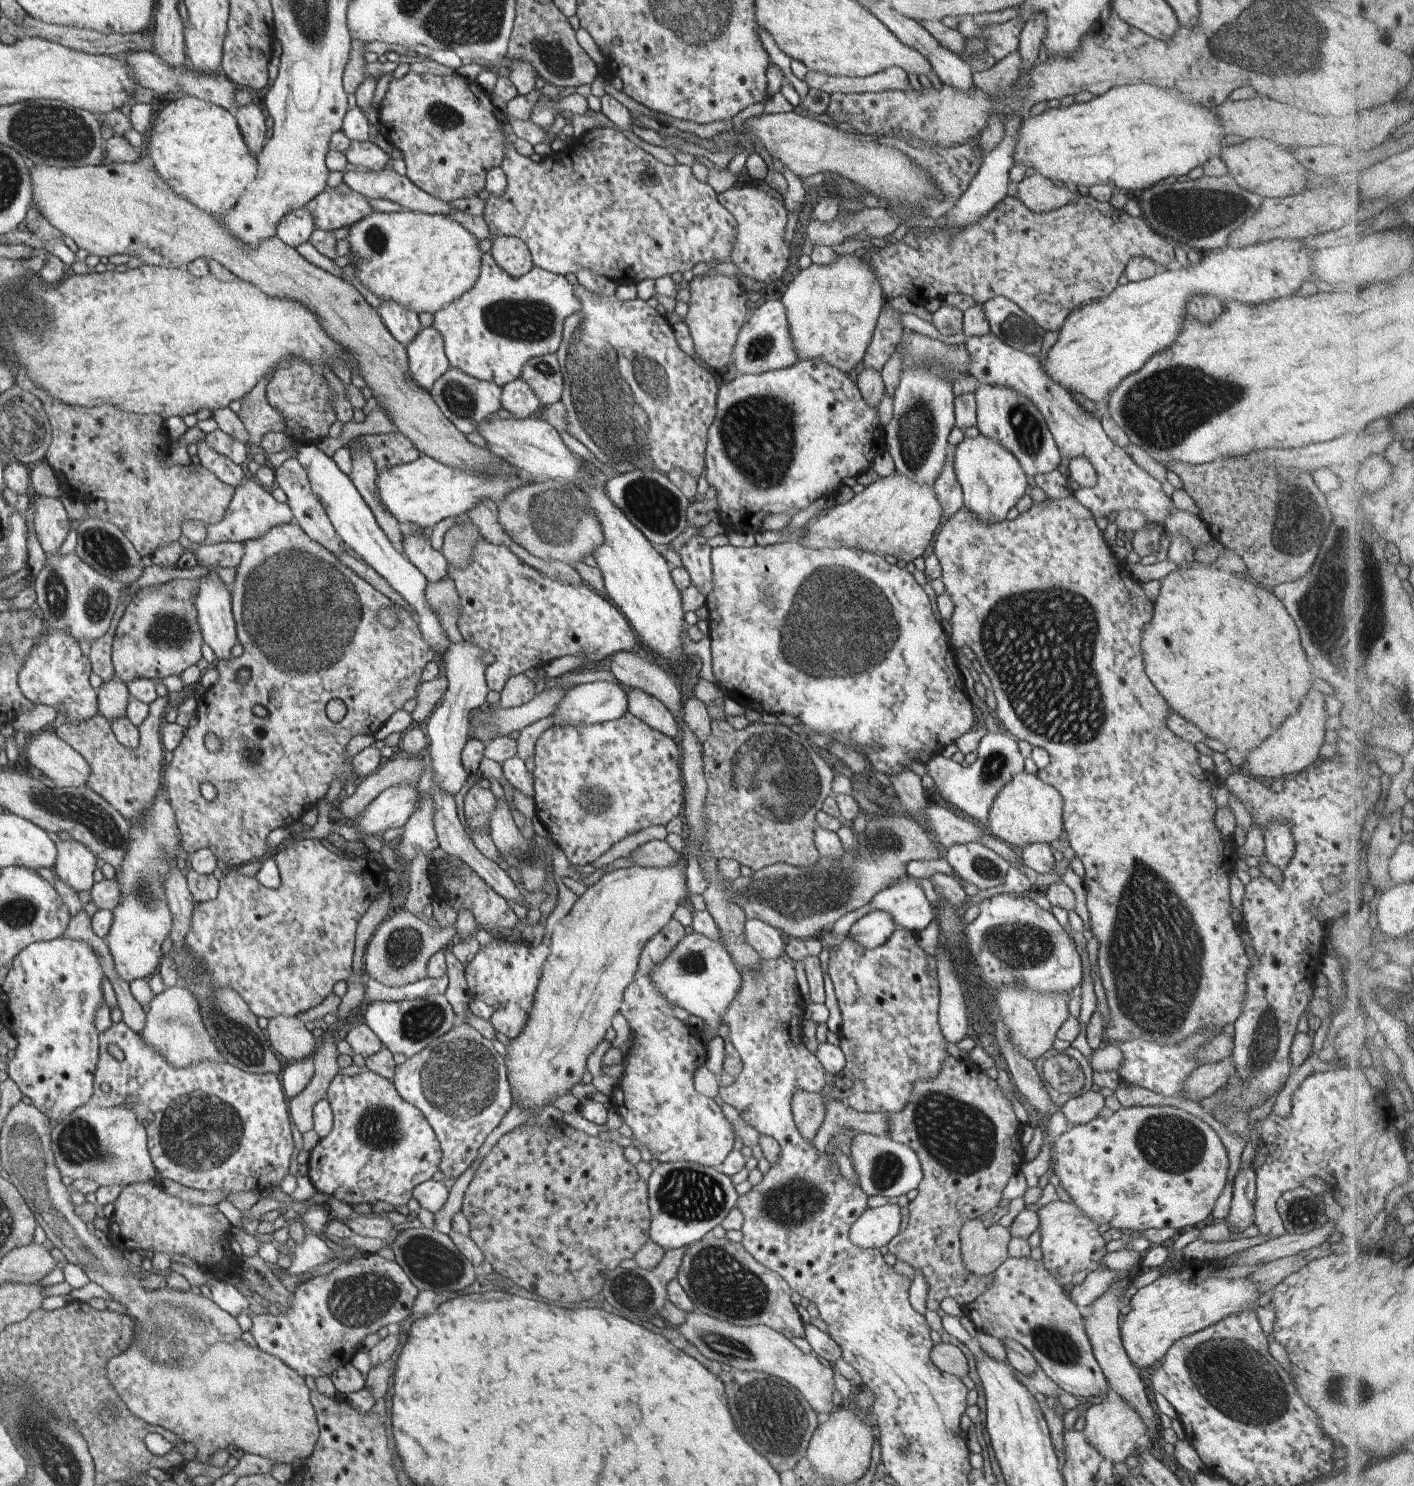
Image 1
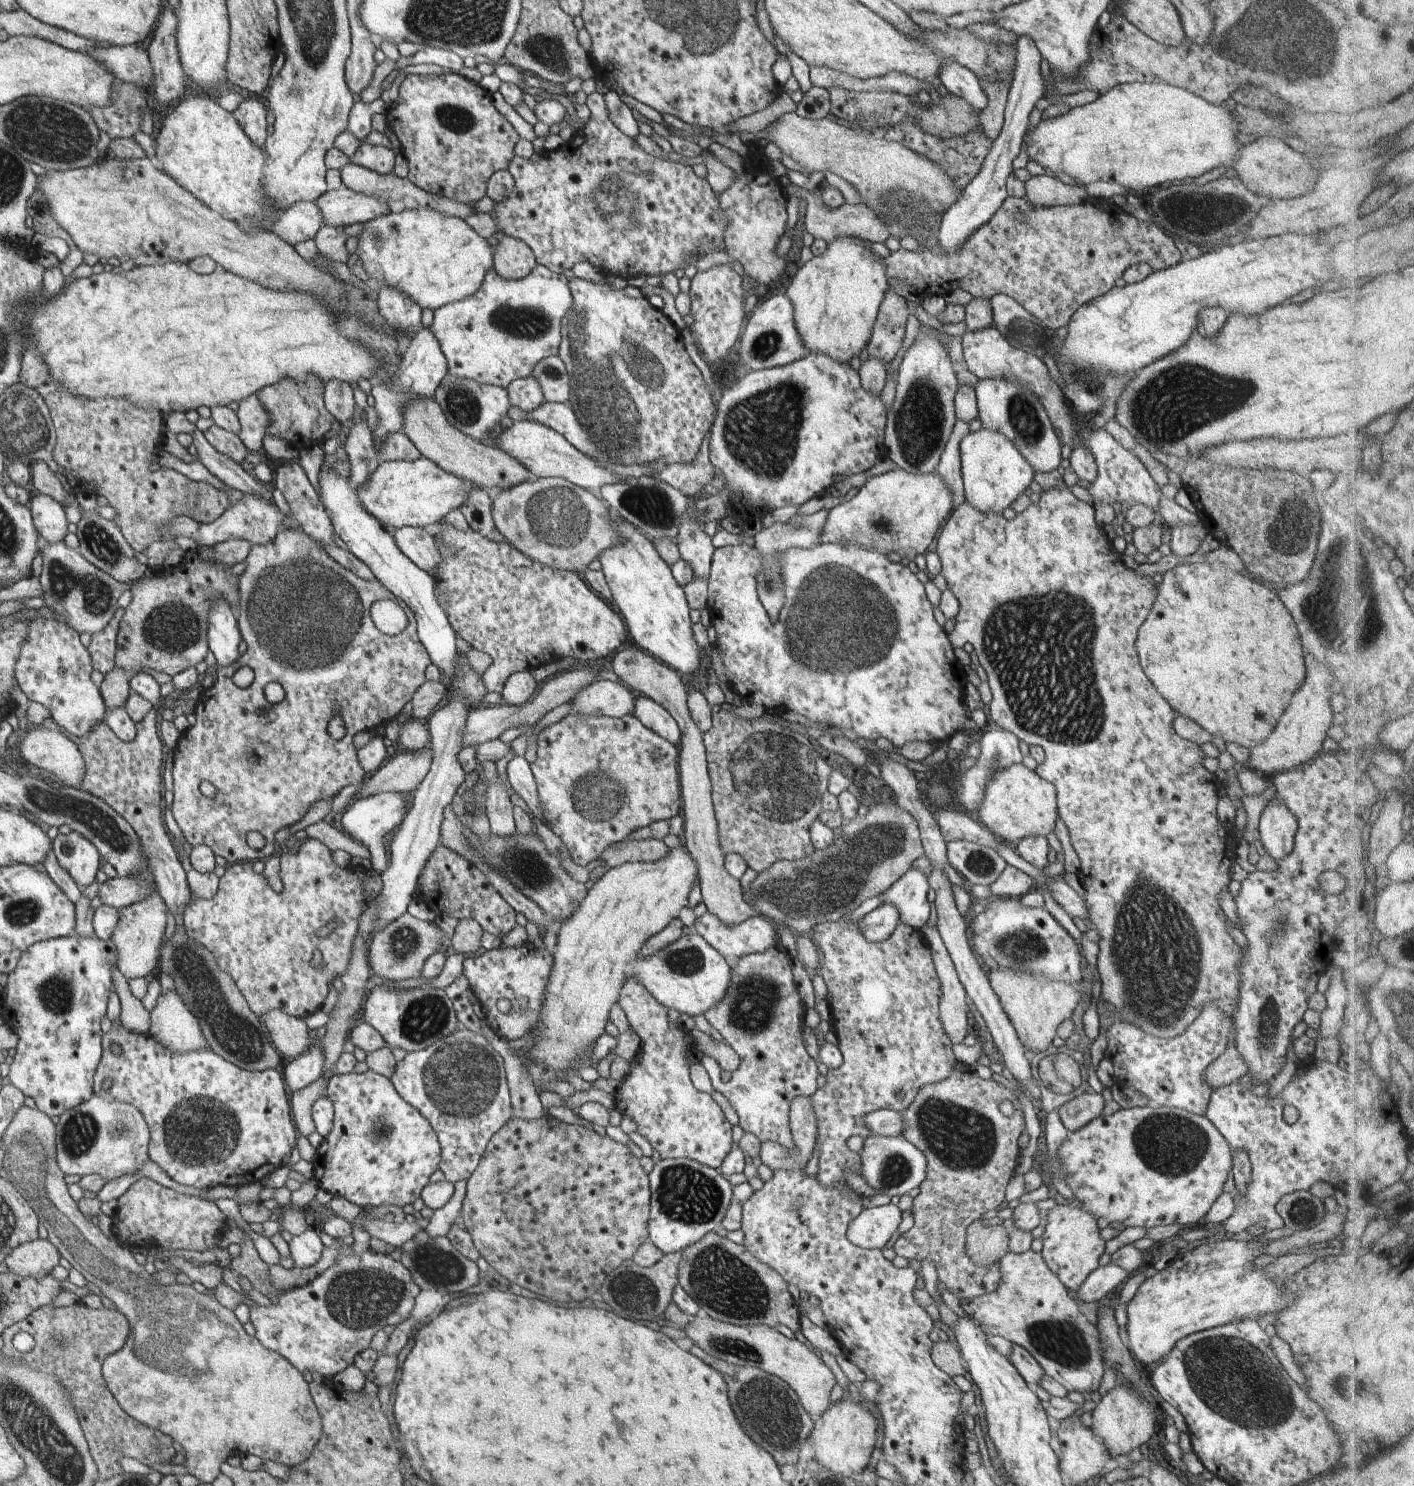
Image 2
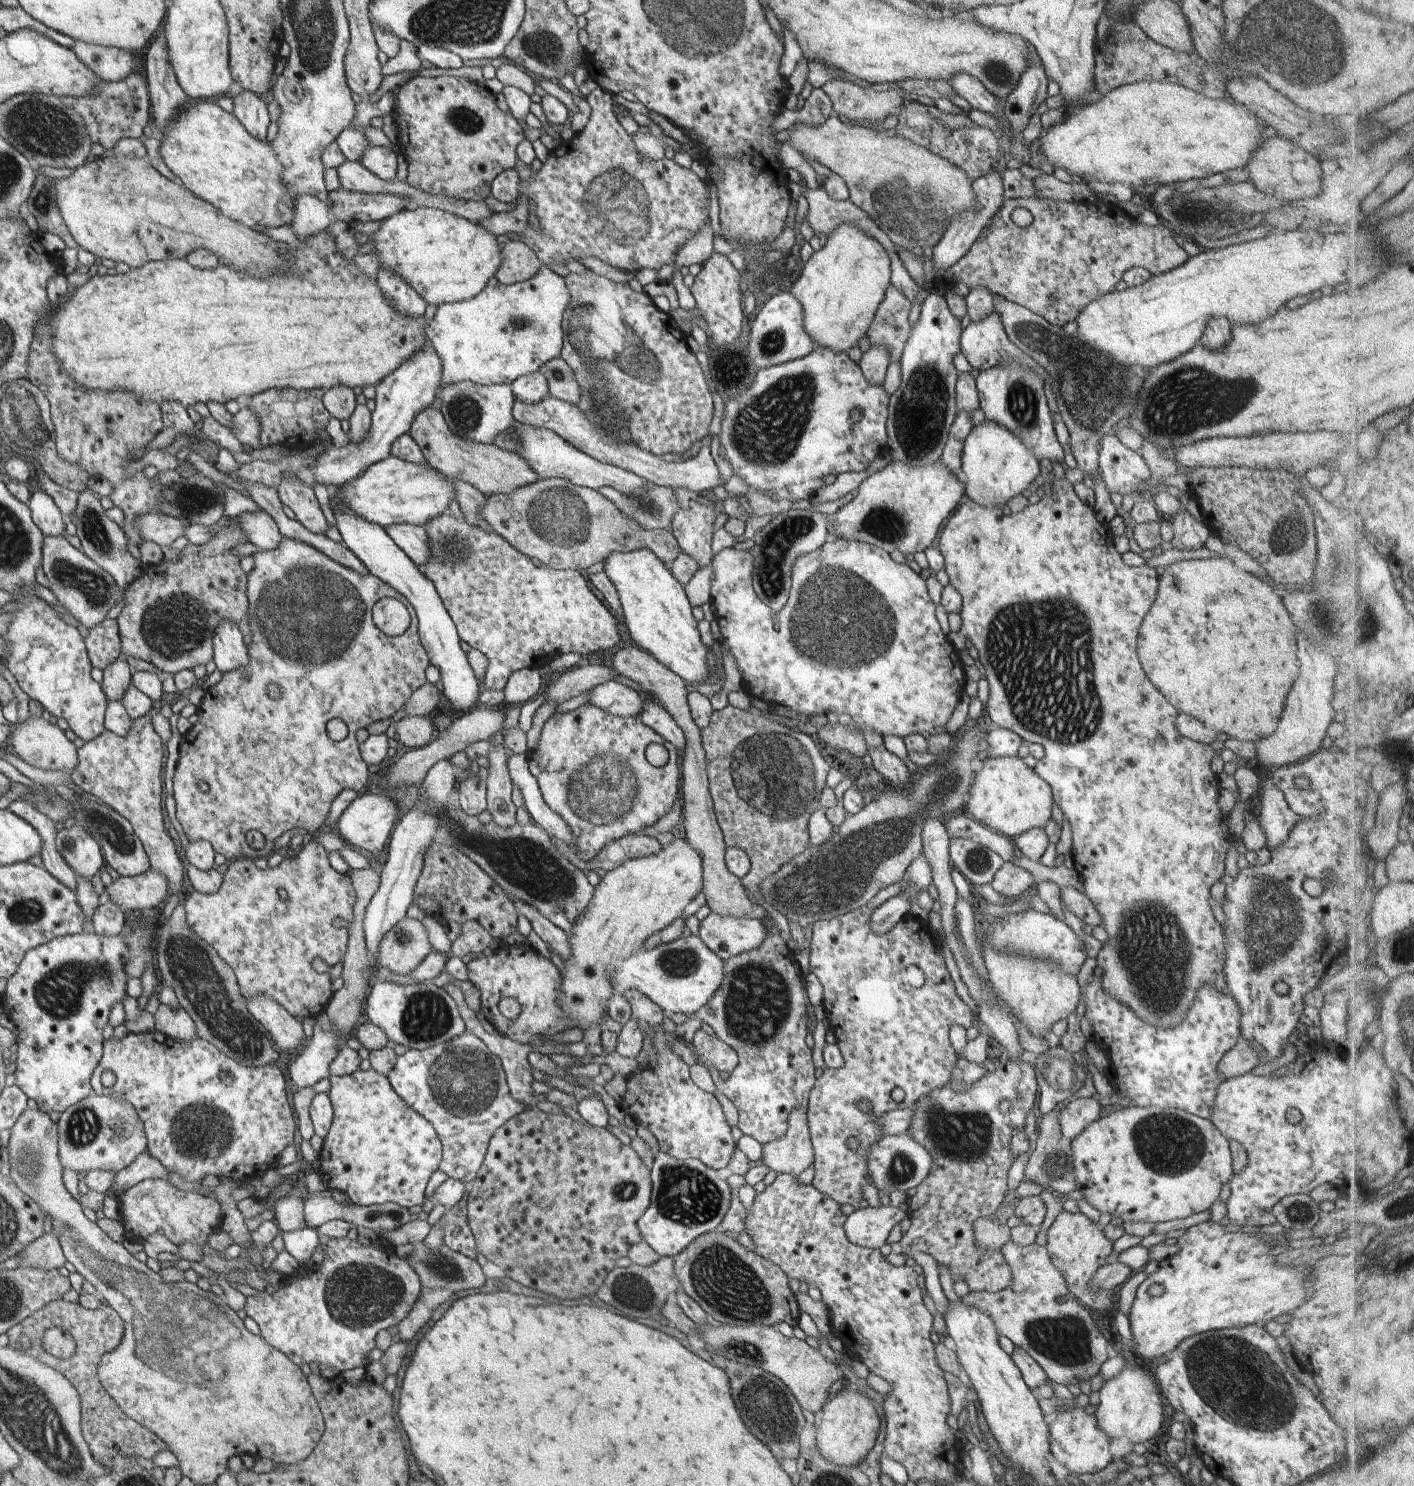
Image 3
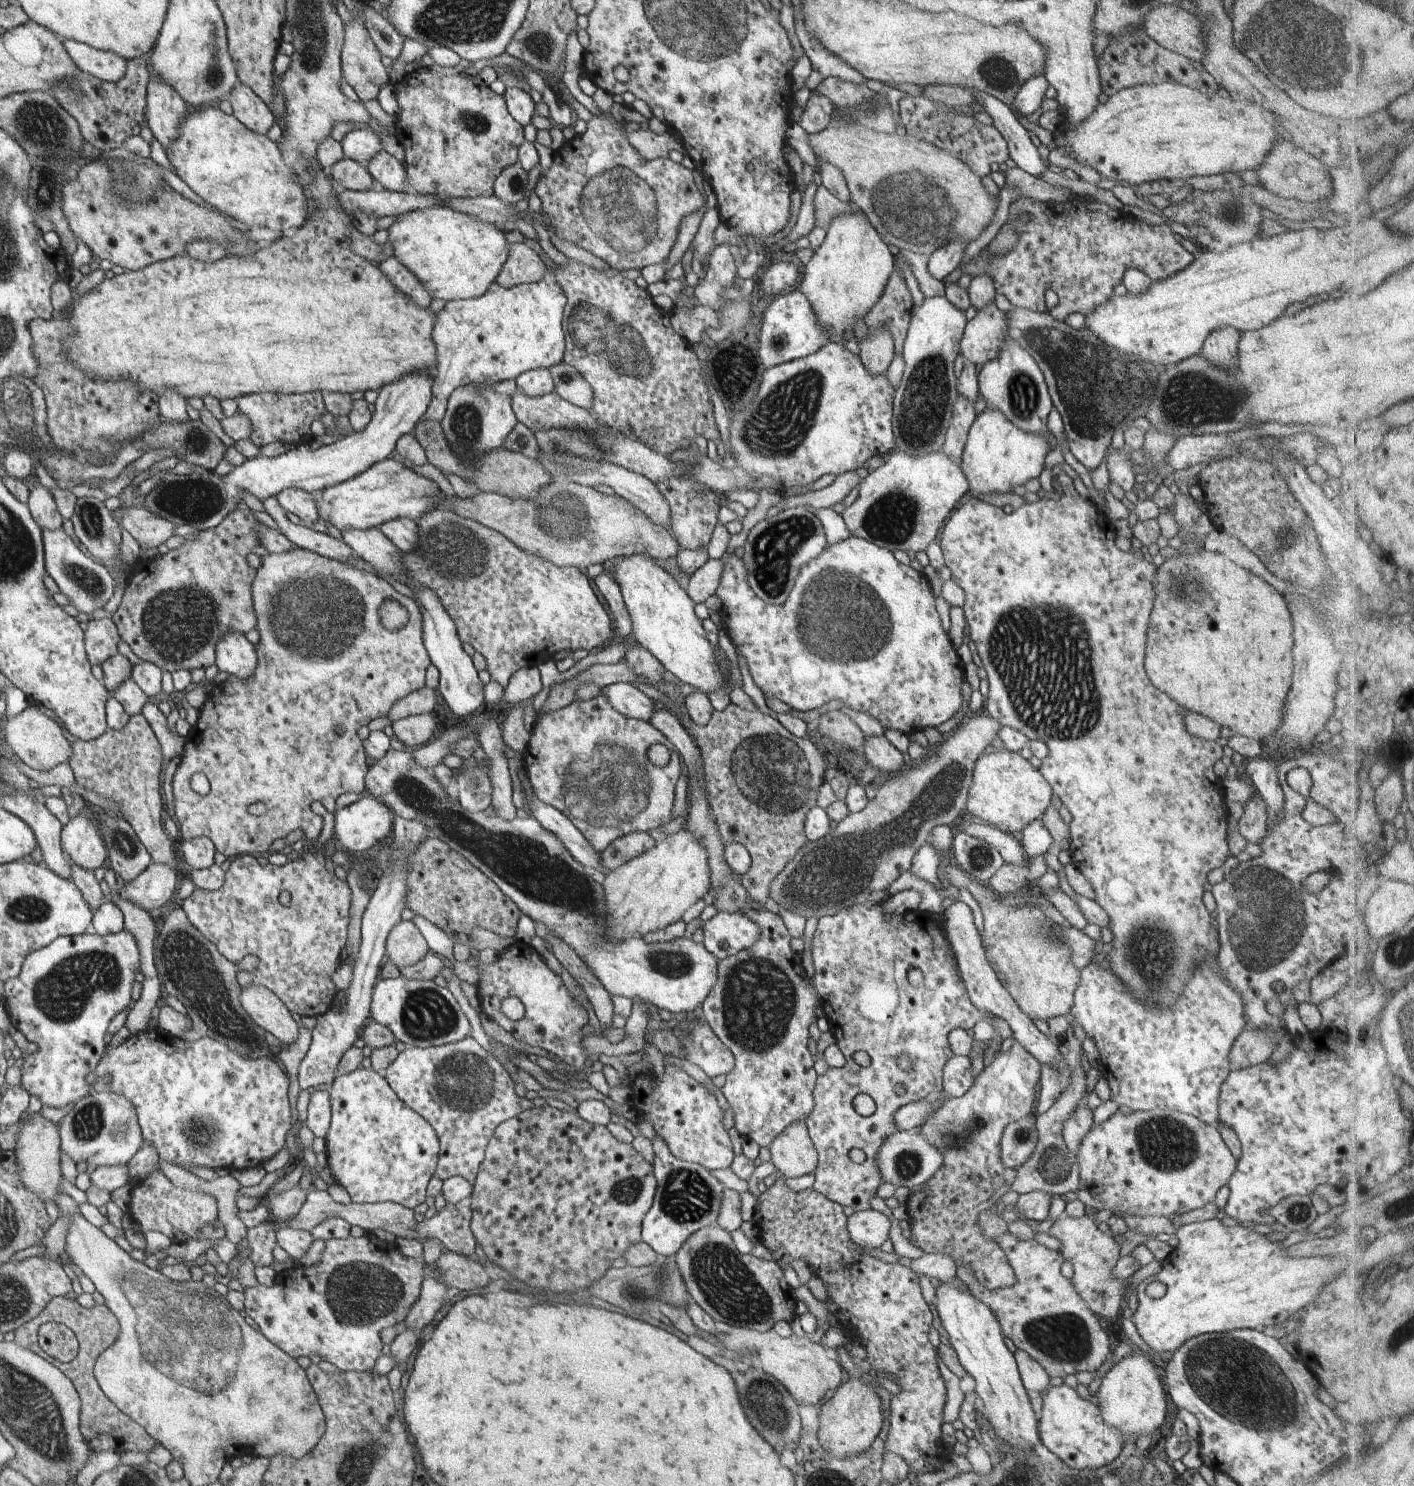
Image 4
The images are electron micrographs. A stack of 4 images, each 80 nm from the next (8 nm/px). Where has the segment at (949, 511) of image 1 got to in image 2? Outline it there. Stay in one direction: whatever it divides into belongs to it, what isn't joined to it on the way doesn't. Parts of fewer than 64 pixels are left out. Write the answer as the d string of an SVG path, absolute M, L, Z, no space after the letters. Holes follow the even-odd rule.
M956 420L937 467L937 472L940 474L944 486L952 492L953 509L958 508L966 501L961 472L960 442L969 433L970 423L964 422L964 420Z

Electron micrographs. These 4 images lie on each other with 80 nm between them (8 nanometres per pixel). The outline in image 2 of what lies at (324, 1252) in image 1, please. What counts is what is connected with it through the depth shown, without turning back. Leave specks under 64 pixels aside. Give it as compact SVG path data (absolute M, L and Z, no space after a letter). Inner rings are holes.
M311 1225L300 1236L287 1236L292 1260L298 1268L306 1268L316 1264L324 1250L324 1244L320 1240L319 1228Z

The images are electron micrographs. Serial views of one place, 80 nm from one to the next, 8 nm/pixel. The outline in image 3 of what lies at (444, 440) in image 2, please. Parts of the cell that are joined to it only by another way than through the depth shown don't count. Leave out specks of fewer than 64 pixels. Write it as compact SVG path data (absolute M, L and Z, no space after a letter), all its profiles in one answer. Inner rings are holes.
M433 405L426 407L410 427L409 435L417 441L426 463L449 479L464 481L475 486L486 496L496 493L510 494L521 486L528 486L540 480L534 469L516 452L500 449L492 444L477 443L463 439L449 427L441 410Z

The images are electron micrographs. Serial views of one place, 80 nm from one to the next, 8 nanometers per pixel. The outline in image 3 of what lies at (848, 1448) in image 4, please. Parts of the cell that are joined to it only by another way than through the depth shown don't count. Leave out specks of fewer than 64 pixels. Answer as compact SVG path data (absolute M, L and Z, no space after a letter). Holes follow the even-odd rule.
M846 1385L815 1414L815 1439L819 1453L839 1467L857 1467L876 1444L880 1416L871 1400Z

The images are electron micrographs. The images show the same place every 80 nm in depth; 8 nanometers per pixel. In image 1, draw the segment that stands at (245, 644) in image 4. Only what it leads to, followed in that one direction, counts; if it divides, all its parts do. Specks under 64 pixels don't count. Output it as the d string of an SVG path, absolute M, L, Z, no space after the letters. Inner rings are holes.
M210 569L209 574L200 578L194 606L204 643L214 651L217 660L230 660L230 650L238 642L230 592L220 576Z

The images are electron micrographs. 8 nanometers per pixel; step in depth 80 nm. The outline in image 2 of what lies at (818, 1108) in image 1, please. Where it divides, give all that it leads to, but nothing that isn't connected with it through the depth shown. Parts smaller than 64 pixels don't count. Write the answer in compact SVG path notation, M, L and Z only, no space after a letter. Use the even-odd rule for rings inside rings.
M798 1096L792 1102L789 1126L794 1148L784 1148L782 1144L768 1140L761 1142L762 1164L774 1172L802 1171L813 1156L818 1122L810 1096Z

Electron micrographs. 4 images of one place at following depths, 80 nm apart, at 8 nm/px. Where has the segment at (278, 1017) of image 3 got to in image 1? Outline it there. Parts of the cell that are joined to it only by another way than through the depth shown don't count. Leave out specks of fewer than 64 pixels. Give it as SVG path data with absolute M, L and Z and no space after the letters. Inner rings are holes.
M272 1016L268 1020L267 1032L270 1045L288 1064L306 1059L316 1048L312 1032L297 1017Z

